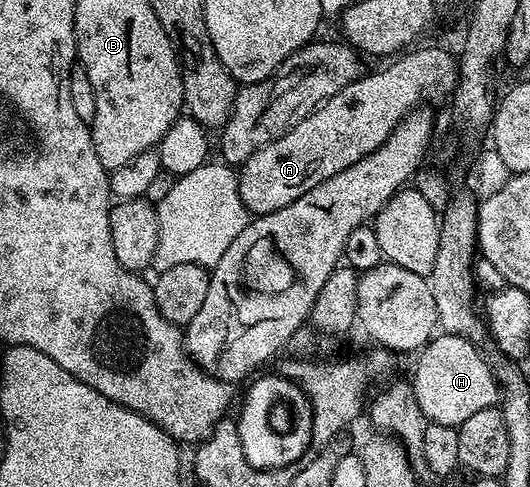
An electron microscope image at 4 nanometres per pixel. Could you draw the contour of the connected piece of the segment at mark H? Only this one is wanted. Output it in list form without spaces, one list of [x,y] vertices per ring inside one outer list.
[[[442,332],[420,350],[417,370],[411,376],[415,399],[426,422],[459,426],[475,411],[492,409],[499,401],[499,382],[494,366],[485,362],[478,346],[454,333]]]

